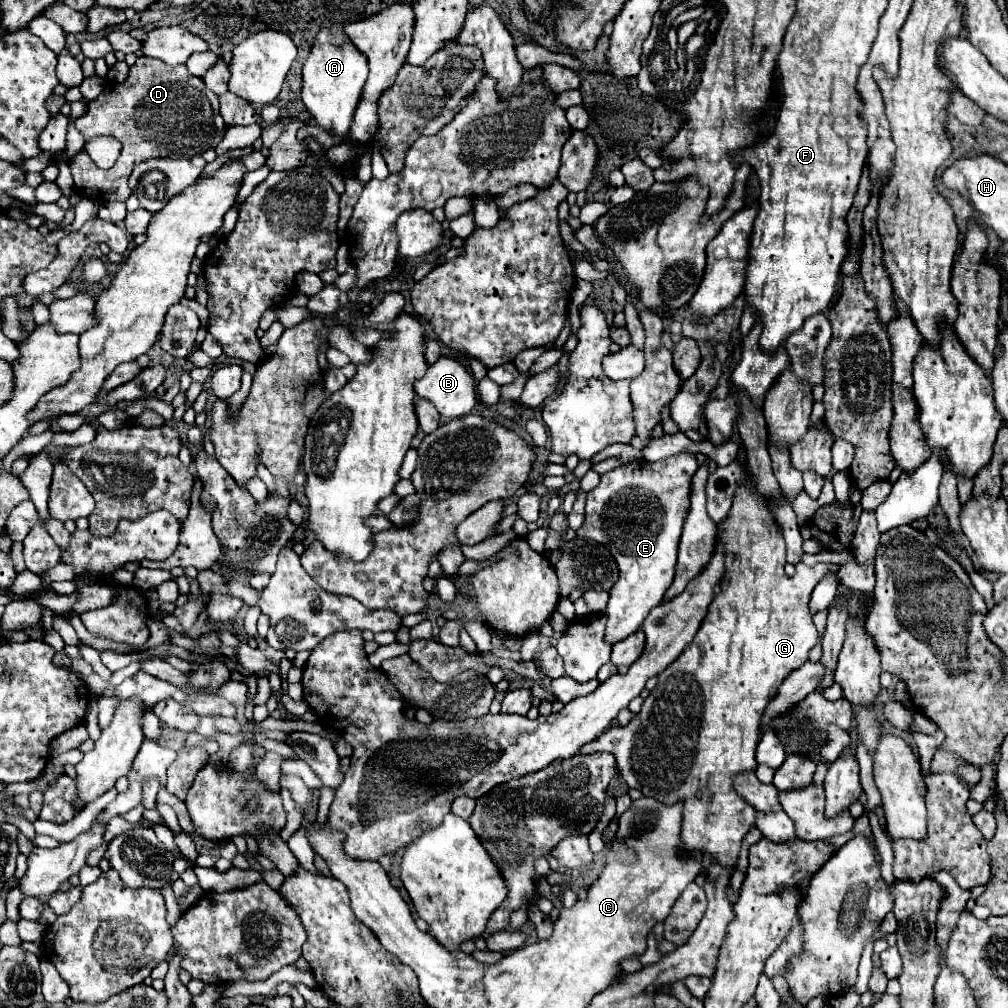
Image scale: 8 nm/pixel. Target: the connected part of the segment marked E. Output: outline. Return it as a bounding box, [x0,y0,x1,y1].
[576,452,698,644]

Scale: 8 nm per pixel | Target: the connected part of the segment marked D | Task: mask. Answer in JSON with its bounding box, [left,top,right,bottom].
[70,56,226,204]

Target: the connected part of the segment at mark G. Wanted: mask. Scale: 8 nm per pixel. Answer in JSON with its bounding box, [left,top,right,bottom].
[578,446,839,868]

